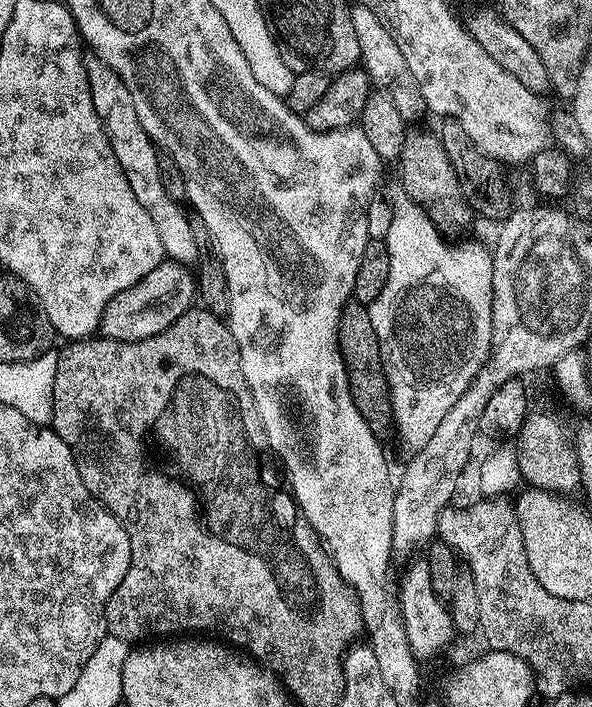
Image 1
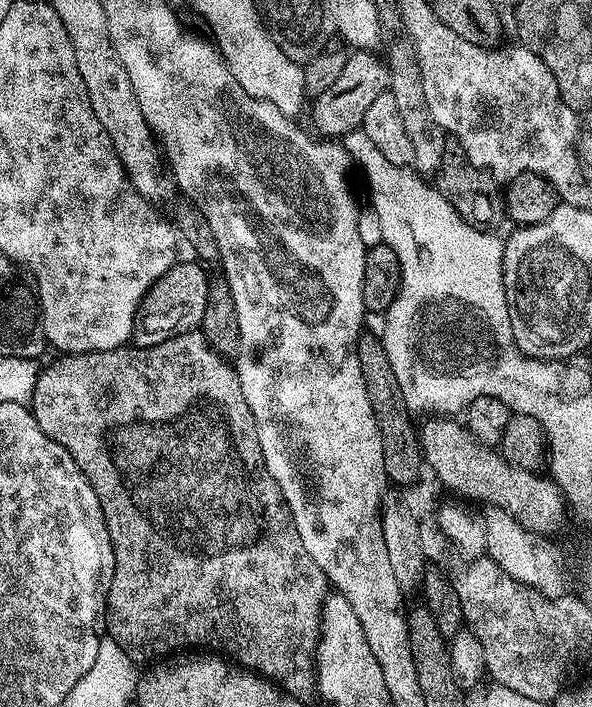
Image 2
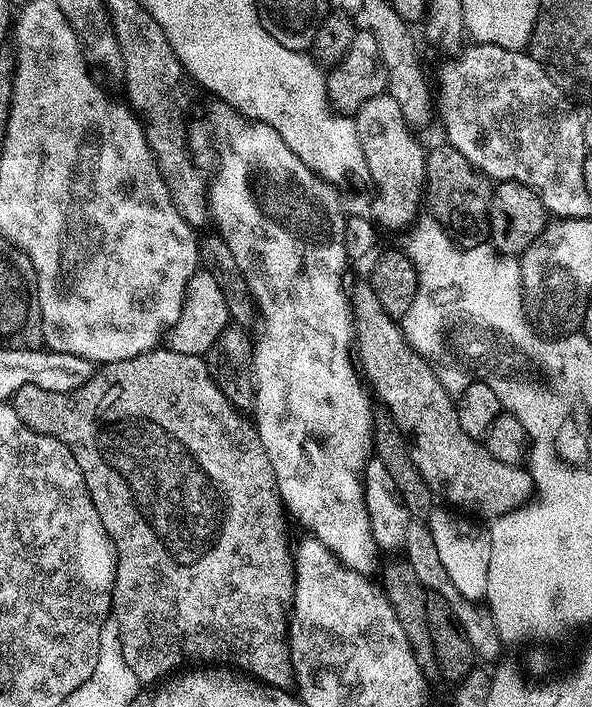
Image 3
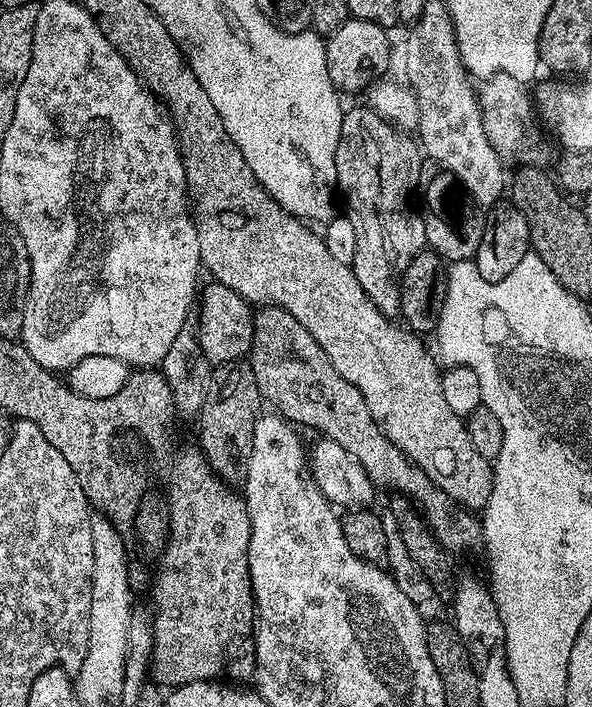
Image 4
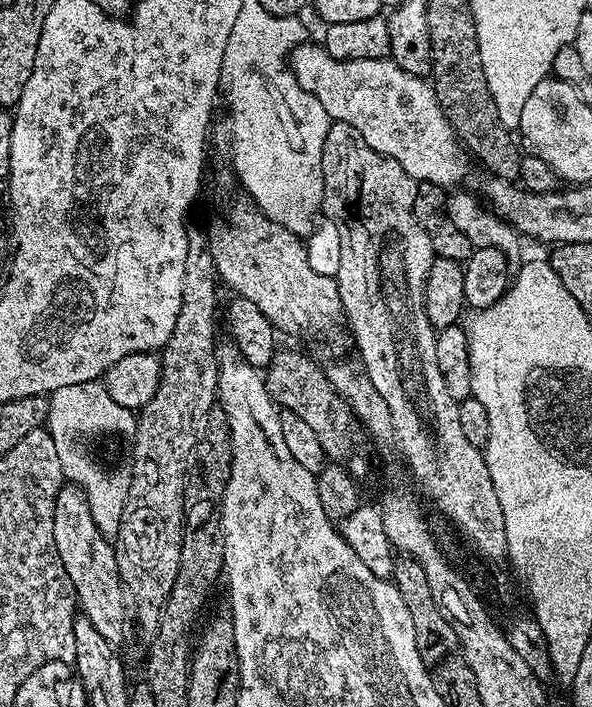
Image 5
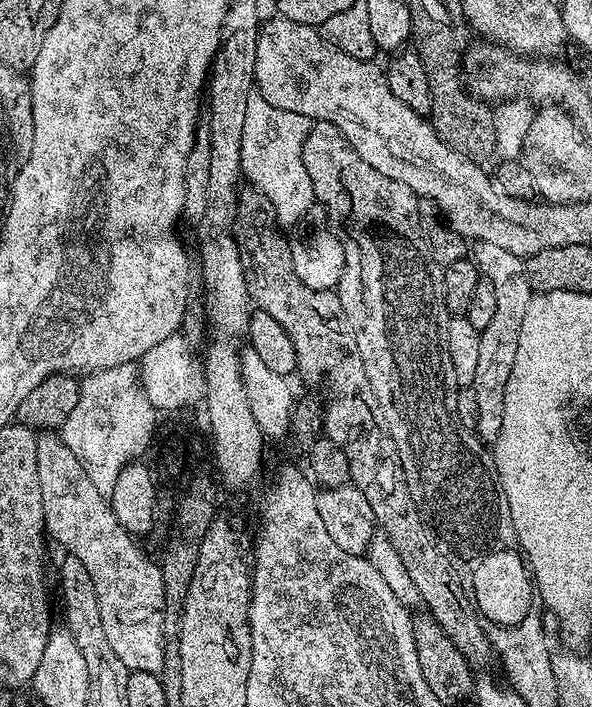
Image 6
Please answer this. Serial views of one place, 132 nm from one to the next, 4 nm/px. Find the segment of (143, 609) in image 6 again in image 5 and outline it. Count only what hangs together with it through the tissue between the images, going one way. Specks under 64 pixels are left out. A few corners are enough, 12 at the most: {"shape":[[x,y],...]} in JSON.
{"shape":[[79,483],[56,499],[54,546],[79,611],[120,646],[130,600]]}

